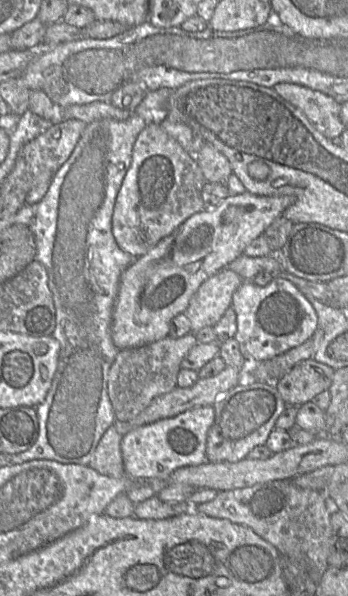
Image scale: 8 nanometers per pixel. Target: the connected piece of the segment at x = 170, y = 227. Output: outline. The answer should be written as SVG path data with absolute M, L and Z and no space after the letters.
M150 122L138 135L131 166L118 192L112 217L112 232L119 247L137 258L174 232L190 216L205 209L202 189L207 181L197 162L157 122Z

